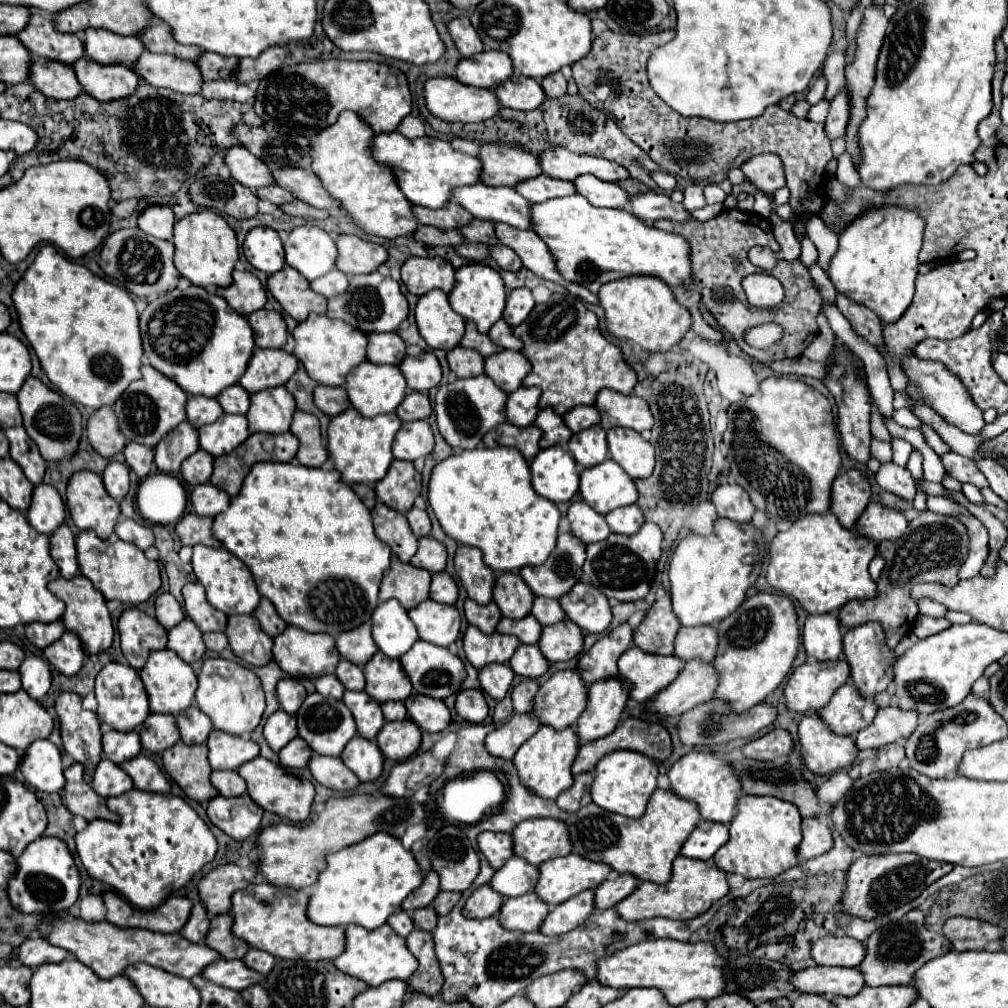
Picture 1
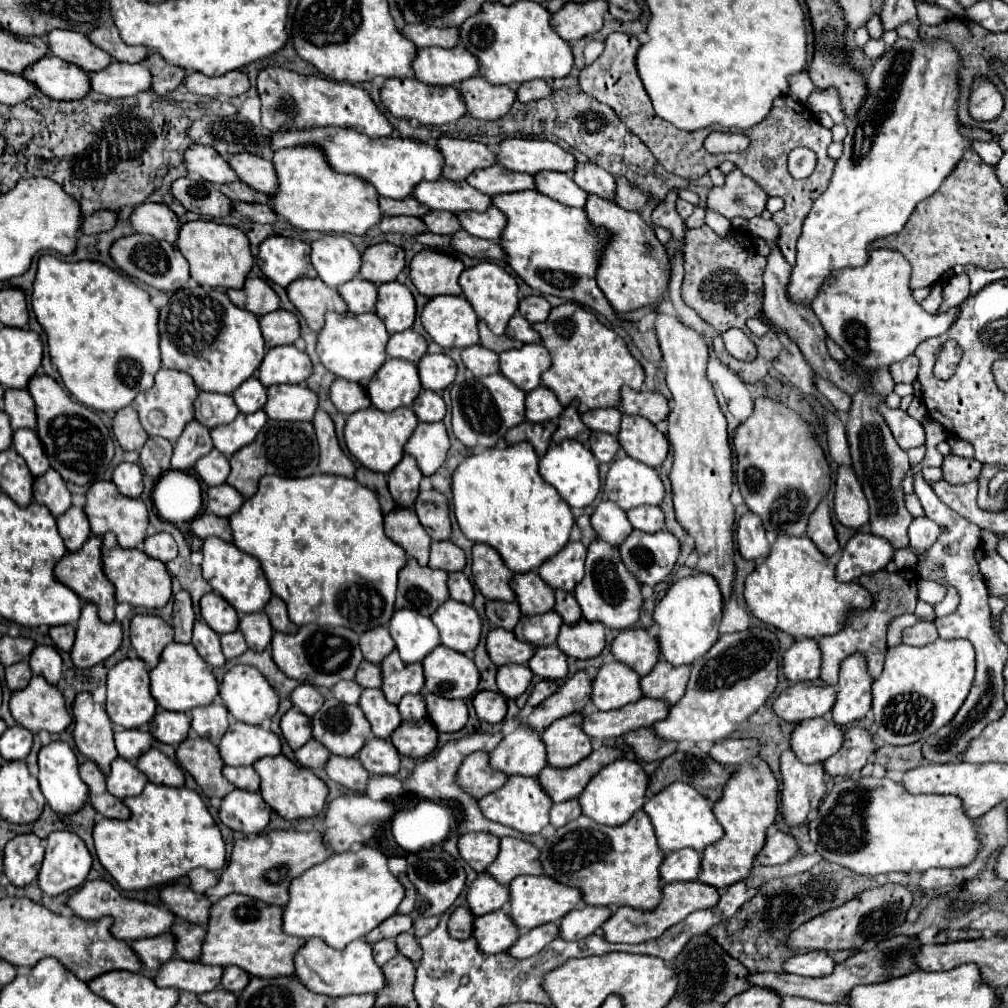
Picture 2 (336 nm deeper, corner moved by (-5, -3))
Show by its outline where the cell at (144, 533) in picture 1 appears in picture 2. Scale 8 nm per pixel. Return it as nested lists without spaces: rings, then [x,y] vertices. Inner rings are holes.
[[[160,532],[156,536],[148,536],[144,542],[144,552],[160,562],[170,562],[178,556],[178,546],[174,542],[174,538],[166,532]]]

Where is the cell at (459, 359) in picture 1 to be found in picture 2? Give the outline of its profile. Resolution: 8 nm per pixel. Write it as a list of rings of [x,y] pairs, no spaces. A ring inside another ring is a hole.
[[[480,344],[464,348],[462,350],[462,362],[466,364],[466,368],[476,378],[490,376],[490,374],[496,374],[500,370],[498,368],[498,354],[492,352],[492,350],[488,350],[488,348],[482,348]]]

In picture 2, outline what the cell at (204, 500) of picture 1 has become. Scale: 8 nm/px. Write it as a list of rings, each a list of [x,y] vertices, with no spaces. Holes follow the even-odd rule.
[[[228,484],[212,486],[206,492],[206,510],[214,512],[216,516],[228,518],[234,512],[238,512],[242,504],[244,504],[244,496],[236,488],[232,488]]]

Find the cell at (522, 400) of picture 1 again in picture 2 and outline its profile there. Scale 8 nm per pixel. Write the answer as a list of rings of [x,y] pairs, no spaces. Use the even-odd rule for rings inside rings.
[[[538,386],[526,394],[526,420],[528,422],[556,422],[562,414],[564,406],[558,402],[556,394],[546,388]]]

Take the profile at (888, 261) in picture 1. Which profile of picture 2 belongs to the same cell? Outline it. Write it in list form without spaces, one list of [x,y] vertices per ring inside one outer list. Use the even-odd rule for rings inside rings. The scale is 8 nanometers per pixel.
[[[874,250],[862,268],[834,272],[812,302],[812,310],[828,336],[864,374],[890,368],[890,364],[914,354],[922,340],[944,334],[956,320],[956,308],[950,308],[946,316],[934,316],[920,308],[910,290],[910,264],[892,250]]]

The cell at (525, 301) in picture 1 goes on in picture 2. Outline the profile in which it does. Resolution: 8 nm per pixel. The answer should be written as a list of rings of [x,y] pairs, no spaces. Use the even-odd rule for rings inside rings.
[[[532,294],[532,296],[526,296],[522,302],[520,302],[520,314],[530,320],[530,324],[534,322],[542,322],[546,320],[546,316],[550,314],[550,302],[540,296],[540,294]]]

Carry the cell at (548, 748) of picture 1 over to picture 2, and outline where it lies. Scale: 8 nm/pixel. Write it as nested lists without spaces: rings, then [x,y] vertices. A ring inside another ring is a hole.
[[[508,776],[506,784],[500,790],[480,798],[478,806],[480,806],[480,812],[492,822],[514,828],[522,834],[540,834],[548,826],[548,812],[550,812],[552,800],[550,800],[550,796],[546,796],[546,792],[542,790],[542,786],[538,784],[536,778]]]

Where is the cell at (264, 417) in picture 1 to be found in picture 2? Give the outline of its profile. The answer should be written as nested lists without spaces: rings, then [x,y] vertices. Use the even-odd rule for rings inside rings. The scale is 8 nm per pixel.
[[[280,384],[268,388],[264,412],[272,420],[312,420],[318,398],[306,384]]]

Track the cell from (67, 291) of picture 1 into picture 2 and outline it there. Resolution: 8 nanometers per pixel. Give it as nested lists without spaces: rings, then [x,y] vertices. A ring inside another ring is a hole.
[[[44,254],[38,260],[32,308],[36,320],[42,324],[48,336],[52,364],[60,372],[64,386],[72,392],[72,396],[78,402],[102,412],[120,410],[132,404],[132,400],[140,392],[154,386],[154,374],[160,370],[162,364],[158,348],[160,310],[150,302],[148,292],[142,286],[138,286],[132,278],[100,262],[64,262],[52,254]]]

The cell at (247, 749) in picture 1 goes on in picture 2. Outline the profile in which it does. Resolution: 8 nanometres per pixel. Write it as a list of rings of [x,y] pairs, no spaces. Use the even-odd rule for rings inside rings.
[[[232,722],[220,740],[220,754],[228,766],[248,766],[264,756],[278,756],[280,752],[282,742],[272,730],[244,722]]]

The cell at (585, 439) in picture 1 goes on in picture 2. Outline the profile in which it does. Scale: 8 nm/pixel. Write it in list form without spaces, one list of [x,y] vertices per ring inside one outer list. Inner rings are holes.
[[[592,432],[588,444],[590,444],[592,454],[598,458],[598,462],[612,462],[620,448],[618,438],[606,432]]]

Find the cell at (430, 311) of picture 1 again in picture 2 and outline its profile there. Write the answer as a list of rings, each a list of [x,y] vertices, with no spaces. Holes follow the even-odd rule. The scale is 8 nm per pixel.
[[[434,296],[422,310],[426,332],[442,348],[478,344],[478,316],[464,296]]]

